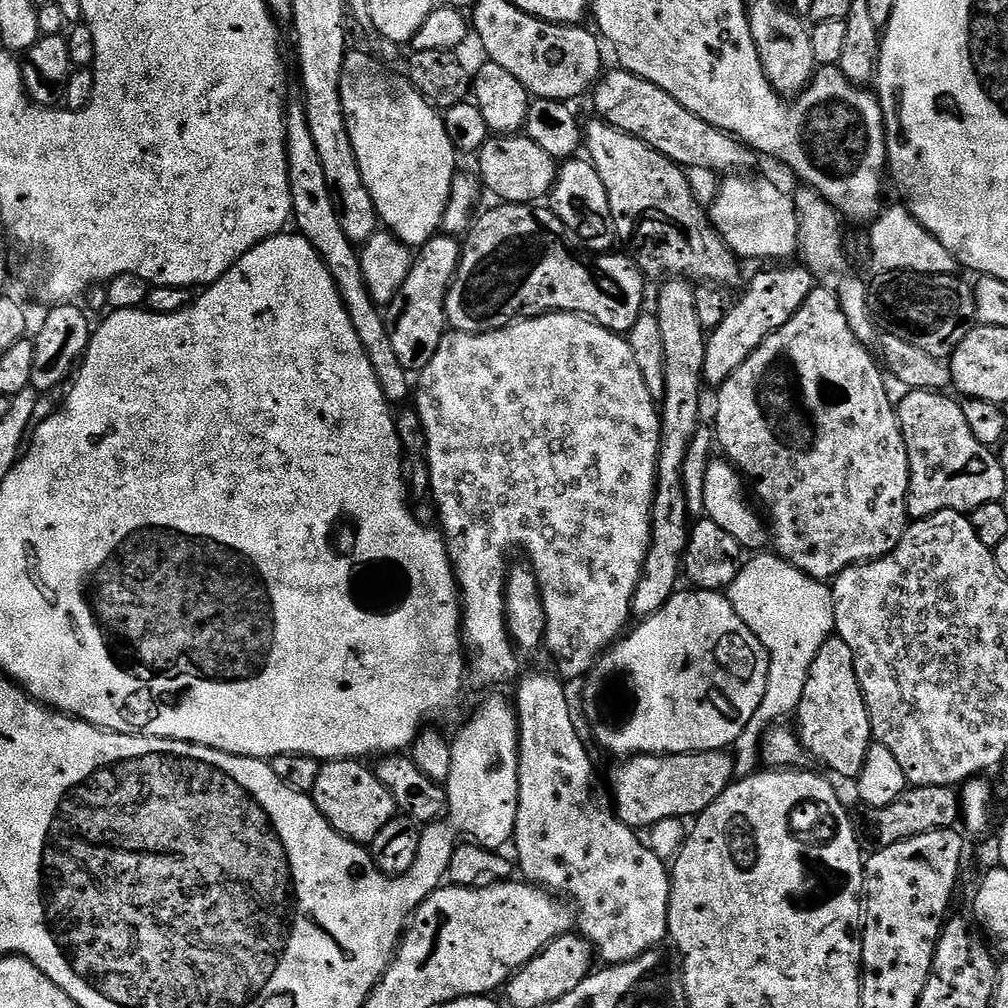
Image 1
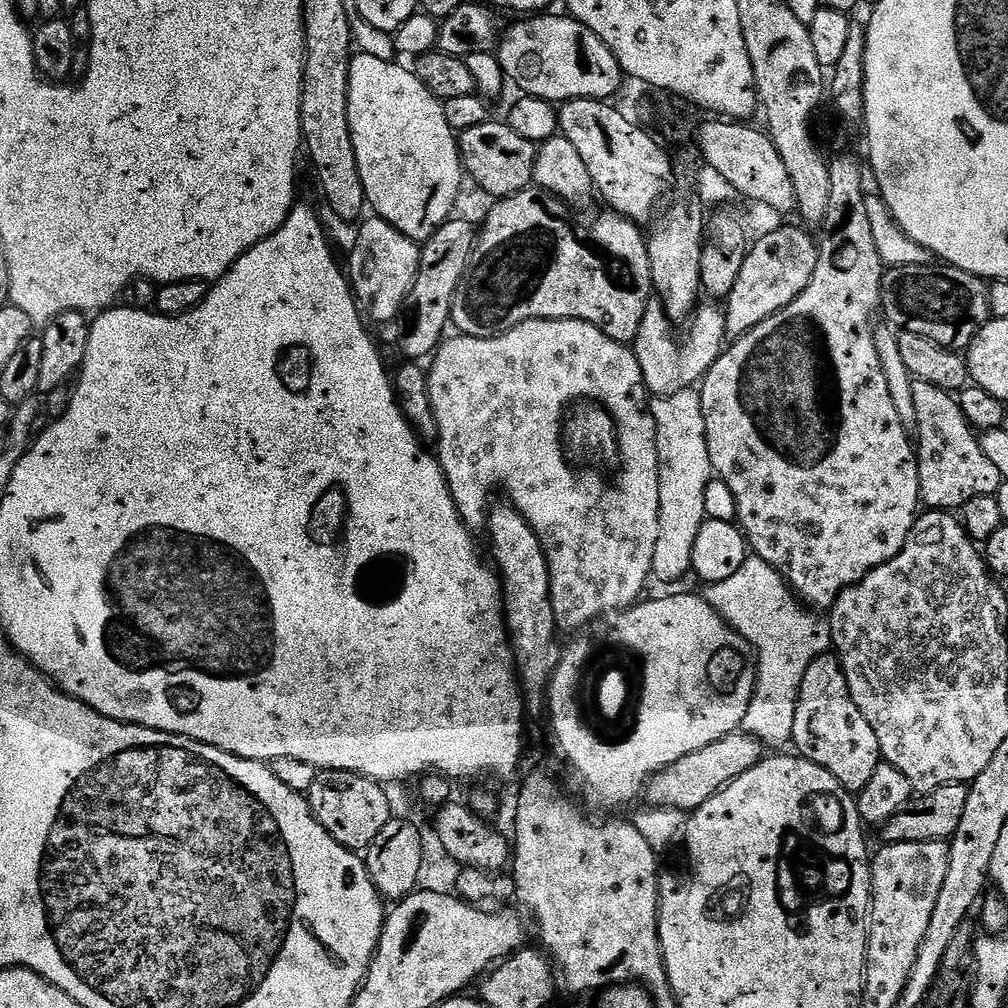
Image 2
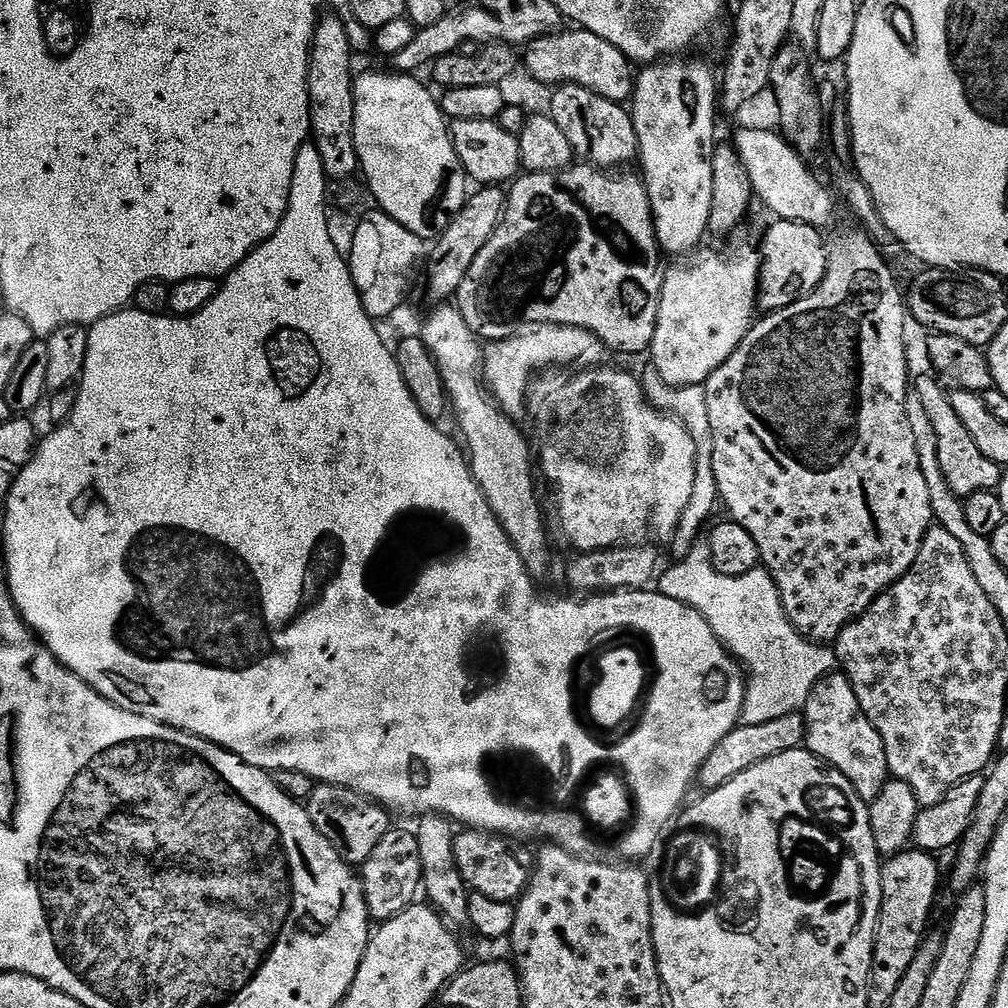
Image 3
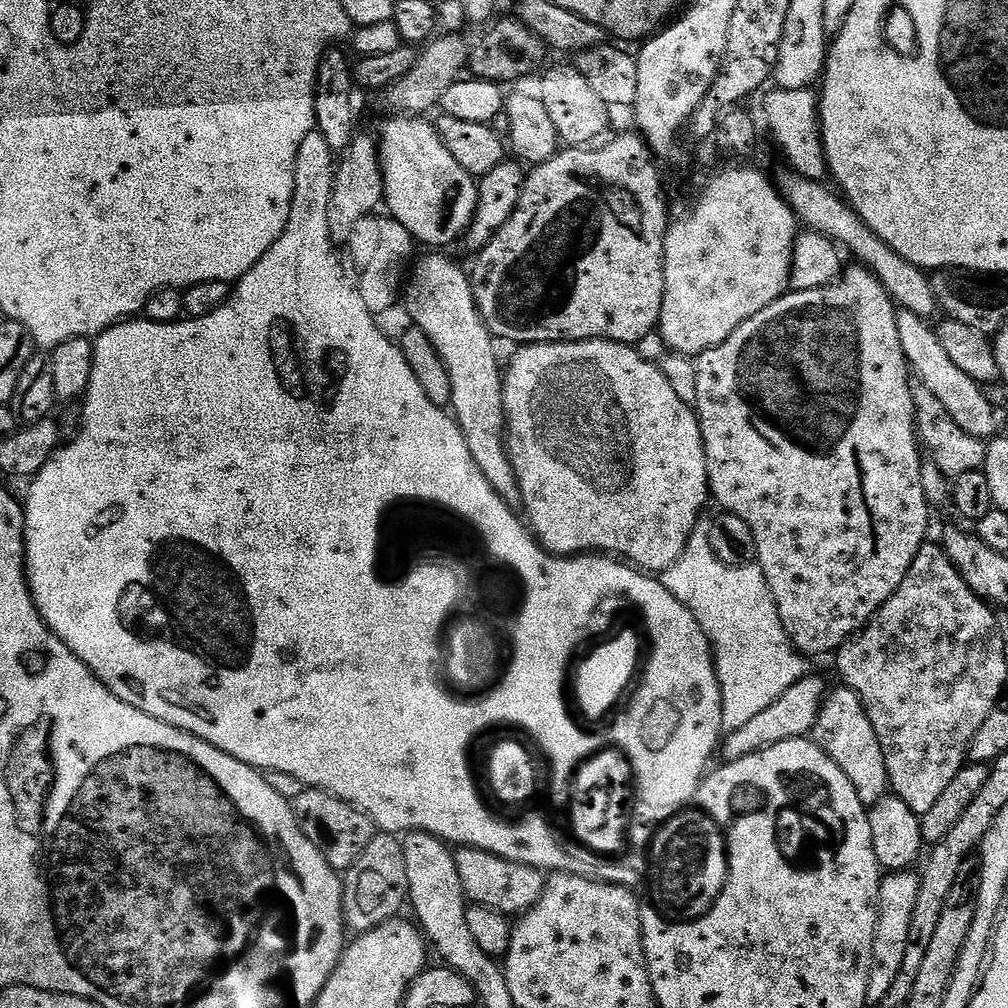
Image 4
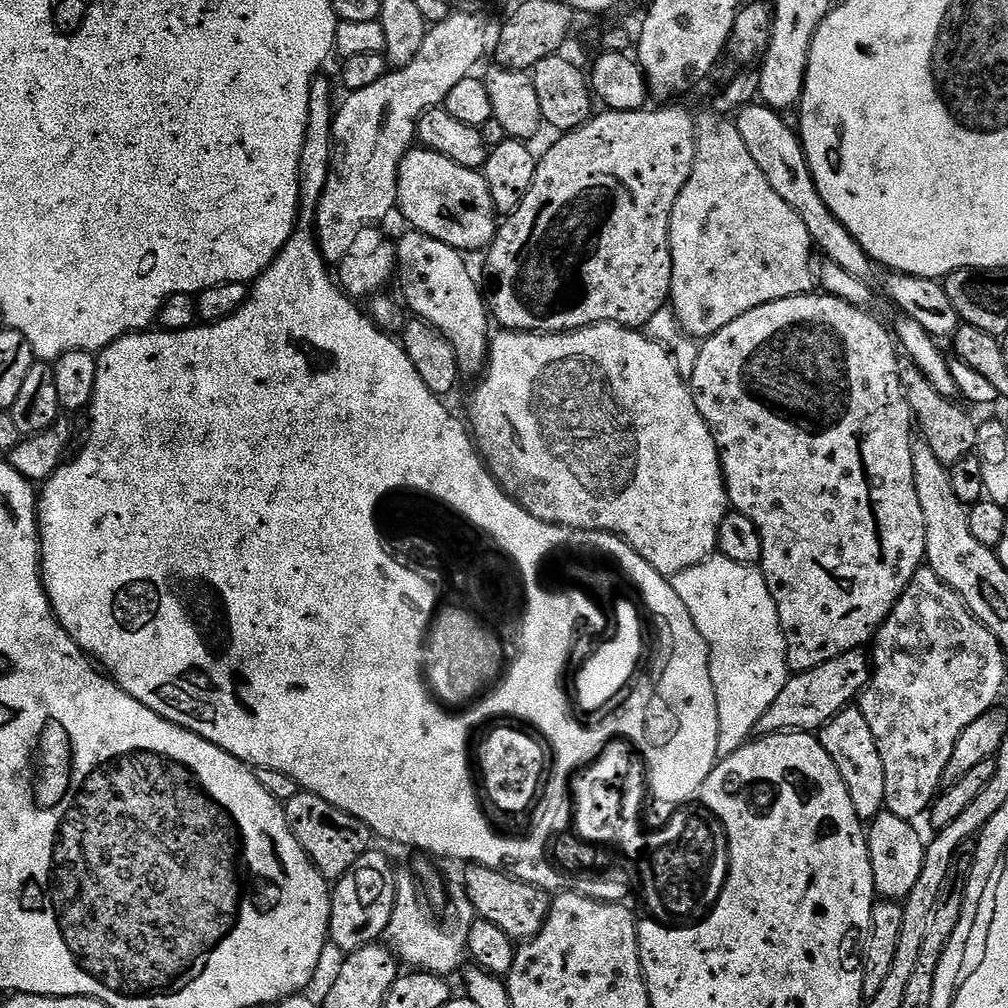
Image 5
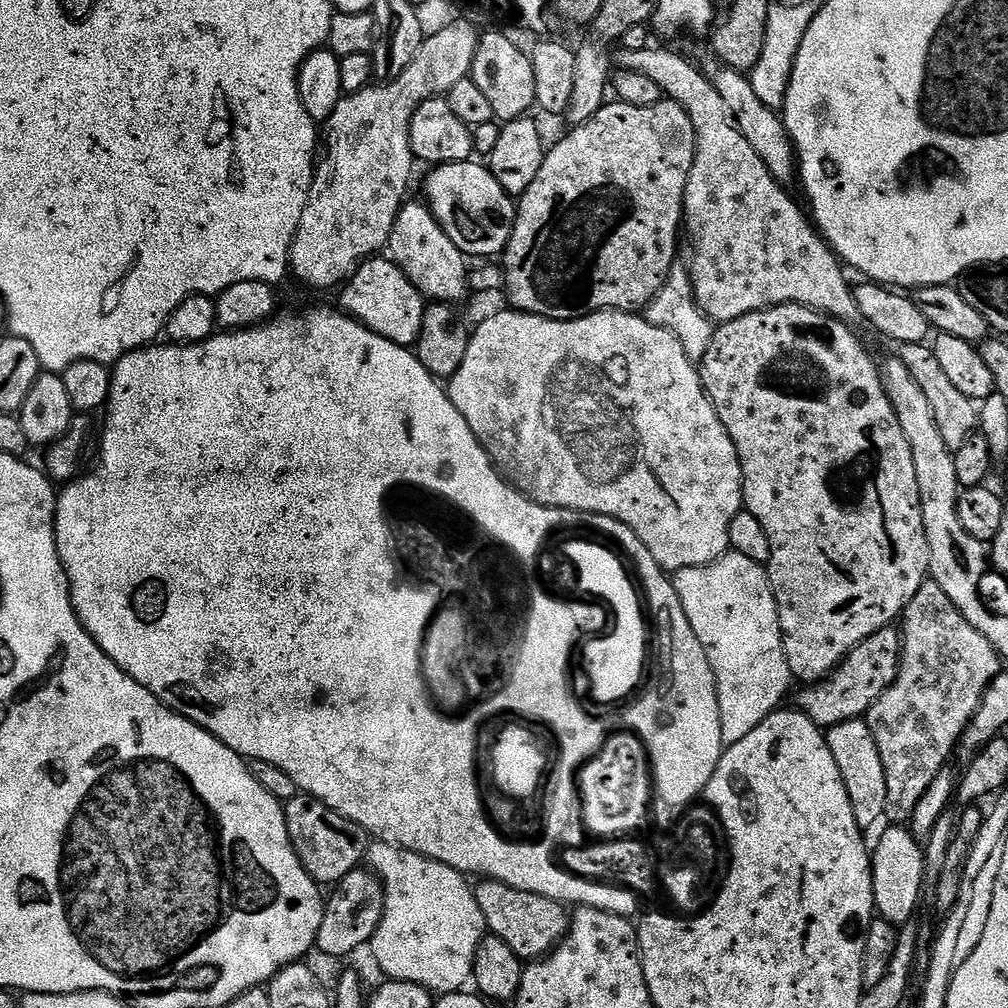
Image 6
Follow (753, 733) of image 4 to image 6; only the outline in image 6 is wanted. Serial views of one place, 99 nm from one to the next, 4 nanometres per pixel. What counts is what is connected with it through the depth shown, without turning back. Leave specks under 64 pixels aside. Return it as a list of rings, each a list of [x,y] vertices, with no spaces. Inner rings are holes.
[[[889,626],[872,635],[871,640],[863,640],[850,652],[839,668],[831,676],[803,689],[800,696],[799,711],[805,712],[822,730],[832,728],[847,720],[867,717],[874,702],[896,680],[900,672],[901,637],[897,629]]]

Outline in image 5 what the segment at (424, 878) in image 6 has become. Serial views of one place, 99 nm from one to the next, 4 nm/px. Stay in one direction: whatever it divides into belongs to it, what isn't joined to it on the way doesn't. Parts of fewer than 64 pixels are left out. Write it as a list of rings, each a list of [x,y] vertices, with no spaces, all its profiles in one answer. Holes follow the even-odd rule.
[[[401,871],[396,878],[394,914],[390,914],[386,940],[397,957],[403,963],[404,960],[408,963],[409,969],[433,972],[436,976],[448,978],[456,967],[459,969],[465,963],[463,960],[466,960],[468,951],[468,924],[439,924],[428,911],[429,905],[422,899],[415,875],[411,871]]]

